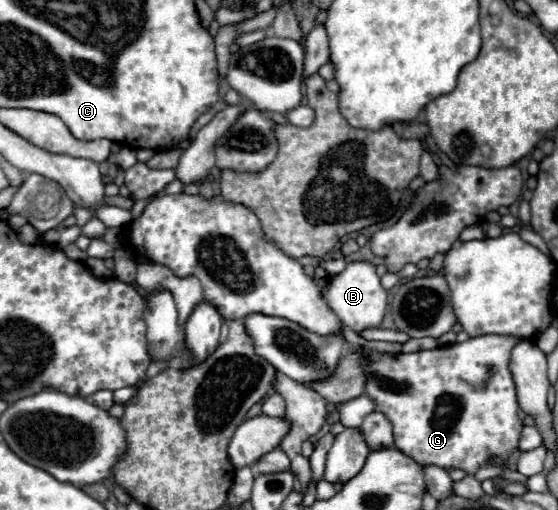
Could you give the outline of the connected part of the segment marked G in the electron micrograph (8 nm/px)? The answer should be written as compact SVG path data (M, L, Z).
M480 335L464 343L416 353L390 355L380 351L364 351L362 363L366 395L374 401L376 411L380 411L394 425L394 447L412 457L420 467L436 465L446 471L462 469L468 475L474 475L480 467L496 465L496 459L508 463L510 455L518 451L518 437L524 427L516 413L516 389L508 369L510 351L516 343L516 337Z

